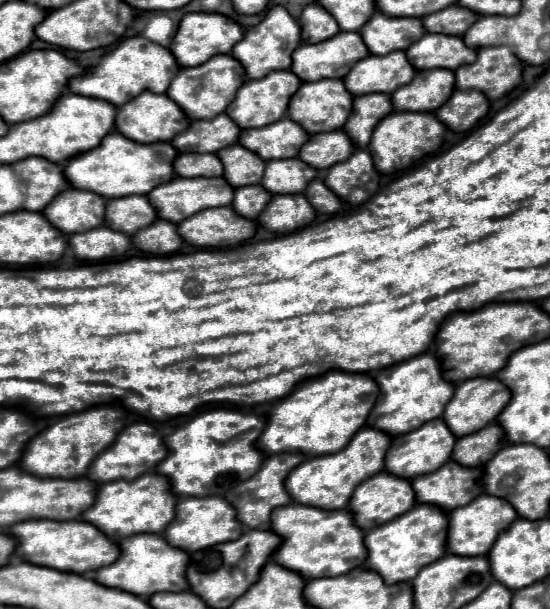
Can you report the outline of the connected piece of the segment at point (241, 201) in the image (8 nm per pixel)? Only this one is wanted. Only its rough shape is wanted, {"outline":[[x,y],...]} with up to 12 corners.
{"outline":[[256,184],[234,192],[232,208],[256,220],[272,194]]}

